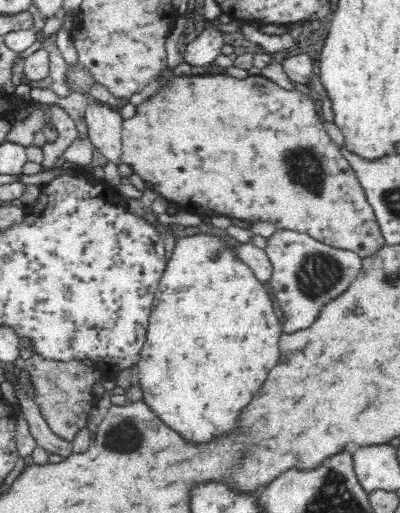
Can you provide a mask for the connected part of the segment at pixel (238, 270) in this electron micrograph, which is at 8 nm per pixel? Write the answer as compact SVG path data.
M188 230L185 236L179 238L177 242L175 241L175 246L171 250L171 256L169 256L150 306L146 334L147 345L143 346L140 360L137 364L144 402L155 414L165 420L171 428L179 430L179 434L183 434L185 438L203 442L203 440L213 438L215 434L219 434L219 430L227 430L227 426L231 426L231 418L235 418L237 410L241 410L243 406L247 406L251 402L253 394L263 386L263 382L269 376L269 372L277 366L277 360L279 360L277 344L279 344L279 336L283 332L283 323L279 321L277 314L275 314L273 302L274 298L269 294L267 284L261 282L255 276L255 271L247 263L243 262L239 254L235 253L235 248L227 240L223 240L217 234Z

